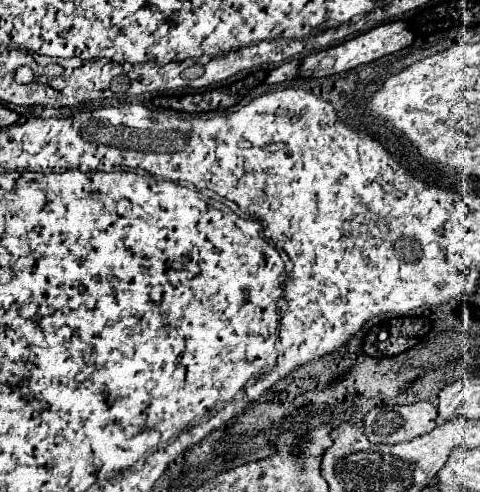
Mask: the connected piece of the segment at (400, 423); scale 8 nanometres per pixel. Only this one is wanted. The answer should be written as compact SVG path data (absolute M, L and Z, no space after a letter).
M417 402L411 406L375 406L371 412L367 412L363 424L369 442L399 444L399 442L409 442L419 434L429 434L437 426L435 418L437 418L437 408L431 402Z

